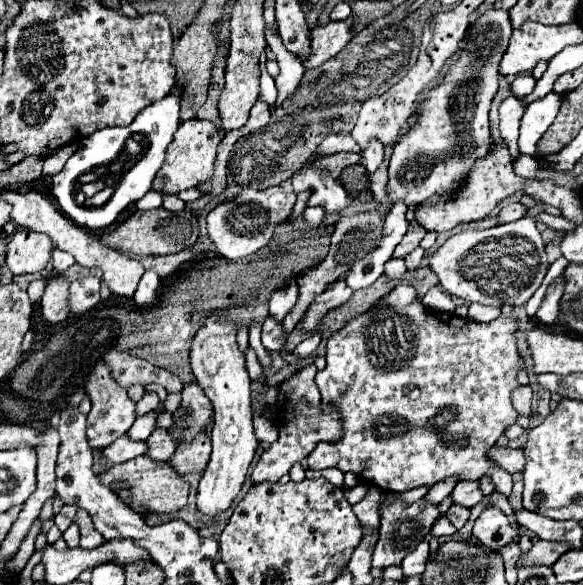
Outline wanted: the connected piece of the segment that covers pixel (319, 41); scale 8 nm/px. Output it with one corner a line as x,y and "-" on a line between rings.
354,16
340,22
328,22
324,26
316,26
312,30
310,60
302,60
302,64
306,64
306,70
316,68
334,58
352,40
352,26

